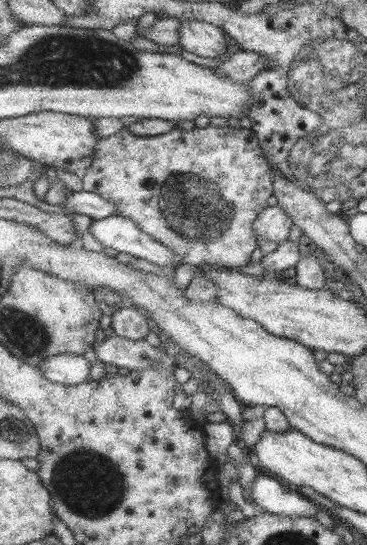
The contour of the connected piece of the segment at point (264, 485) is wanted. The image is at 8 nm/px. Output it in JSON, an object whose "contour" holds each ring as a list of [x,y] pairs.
{"contour":[[[267,472],[257,475],[251,486],[253,499],[260,508],[273,515],[290,515],[291,517],[313,517],[316,510],[322,508],[316,502],[310,501],[301,493],[290,489],[283,491],[284,483]]]}

